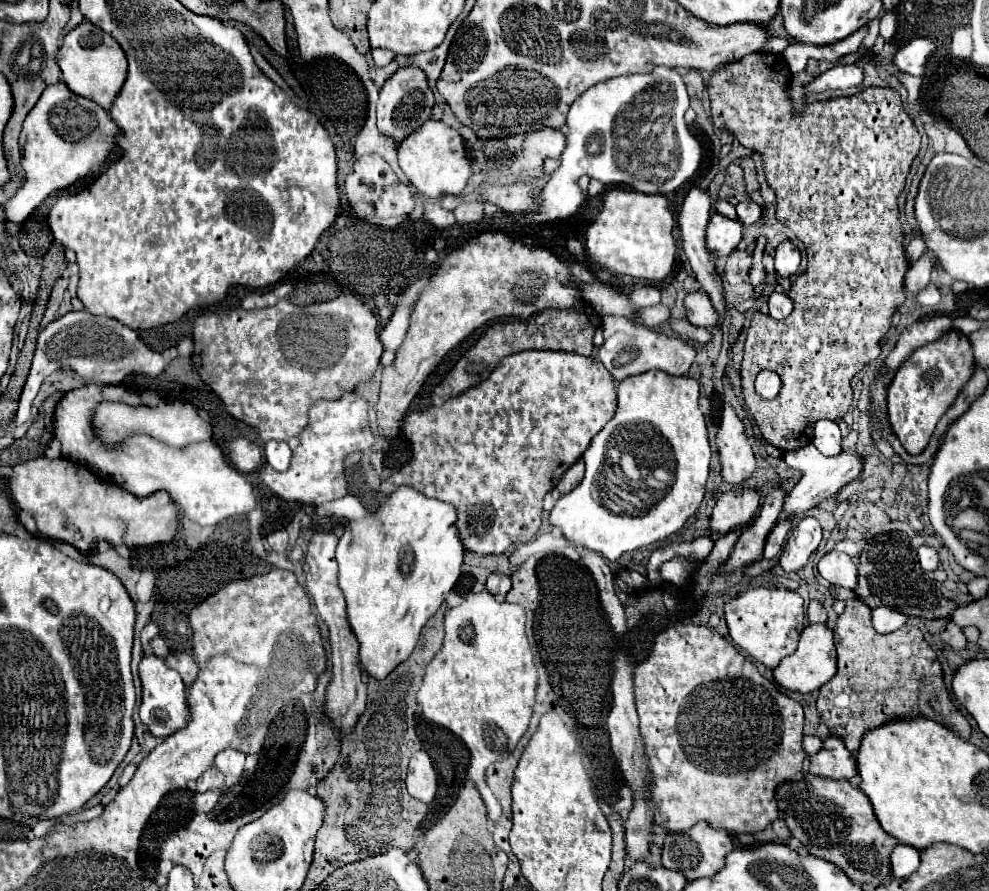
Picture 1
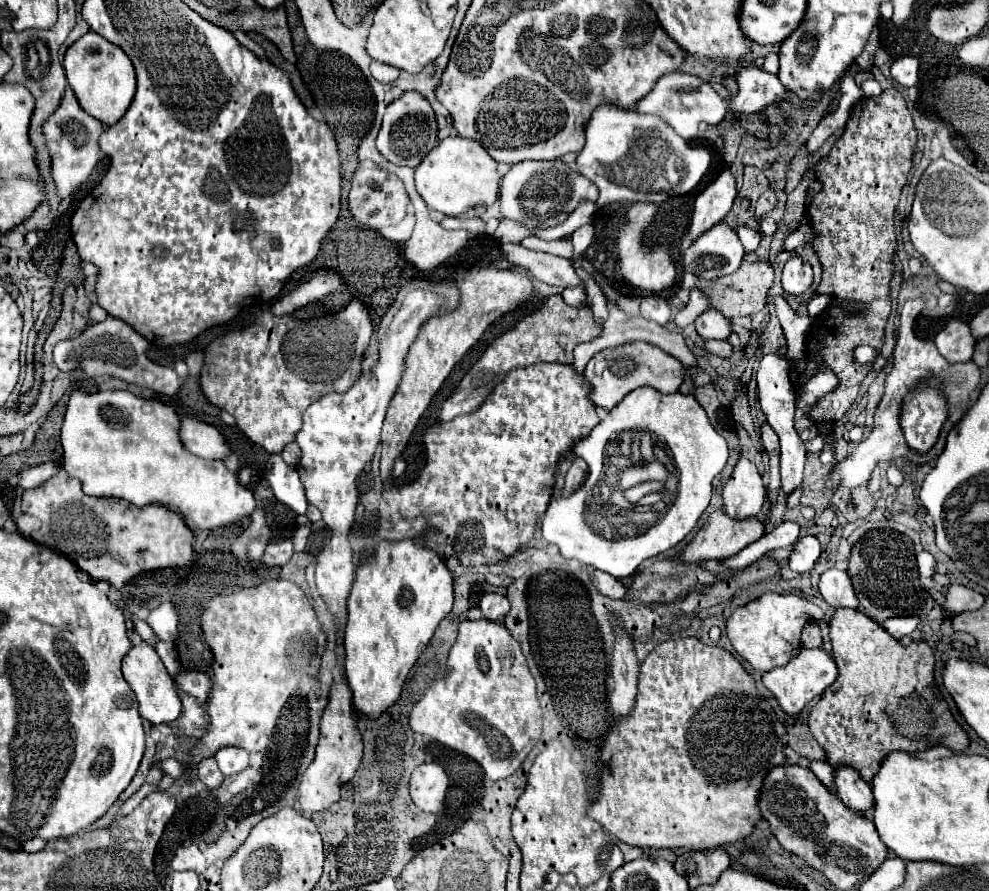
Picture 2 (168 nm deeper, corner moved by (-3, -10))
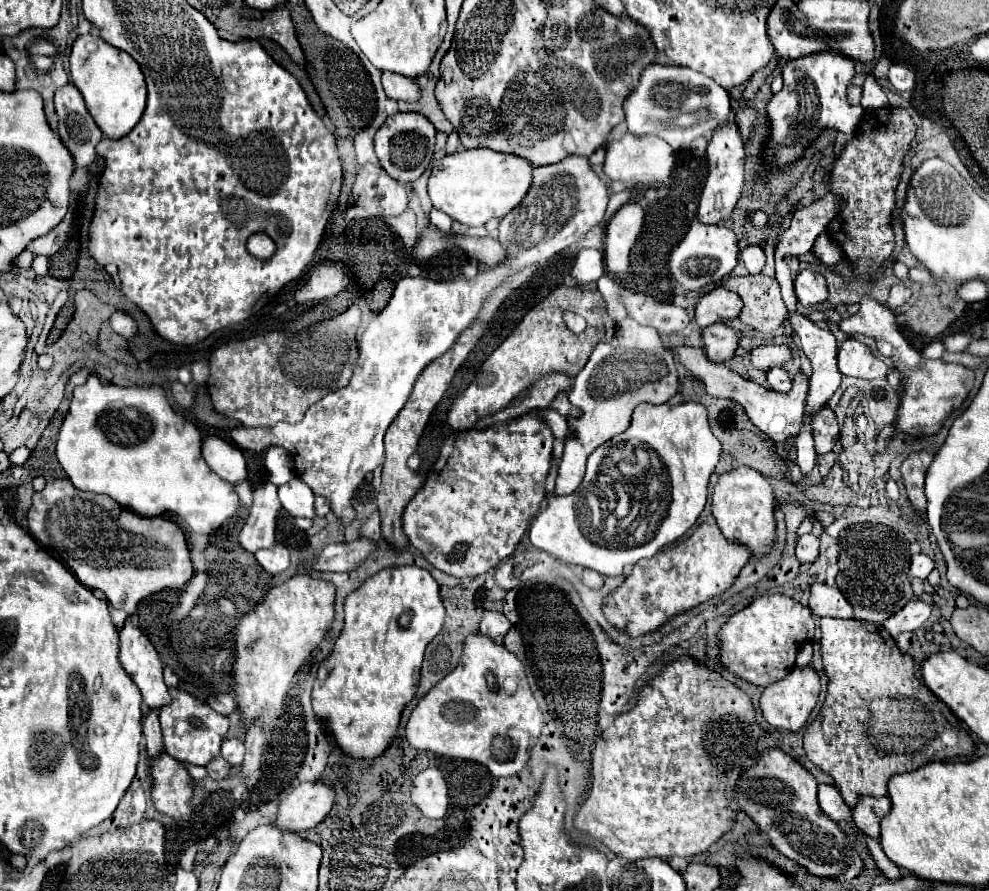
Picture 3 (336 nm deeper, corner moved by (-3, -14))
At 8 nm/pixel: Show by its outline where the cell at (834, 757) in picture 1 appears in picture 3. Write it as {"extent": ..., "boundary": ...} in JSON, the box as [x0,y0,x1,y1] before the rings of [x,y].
{"extent":[853,795,891,839],"boundary":[[[871,795],[859,797],[859,803],[853,807],[853,821],[863,833],[877,839],[879,823],[889,811],[889,807],[891,807],[889,797],[871,797]]]}

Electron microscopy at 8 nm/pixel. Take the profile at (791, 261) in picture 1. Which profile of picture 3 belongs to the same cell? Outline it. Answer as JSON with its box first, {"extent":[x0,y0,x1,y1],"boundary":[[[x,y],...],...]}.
{"extent":[795,269,827,307],"boundary":[[[805,269],[805,271],[797,273],[795,295],[797,295],[797,301],[805,307],[815,305],[815,303],[823,303],[827,299],[825,277],[821,273],[811,271],[811,269]]]}

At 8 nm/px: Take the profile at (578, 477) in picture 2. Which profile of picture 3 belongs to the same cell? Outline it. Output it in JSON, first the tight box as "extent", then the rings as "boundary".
{"extent":[555,317,679,495],"boundary":[[[631,317],[617,323],[615,337],[593,349],[587,365],[579,371],[573,389],[569,391],[569,401],[579,407],[583,415],[579,419],[567,419],[571,429],[577,431],[577,437],[565,441],[555,495],[569,495],[579,487],[585,477],[585,461],[591,451],[629,427],[635,405],[643,401],[653,405],[667,403],[677,389],[679,377],[675,359],[673,353],[663,347],[659,333],[651,327],[635,323]]]}

